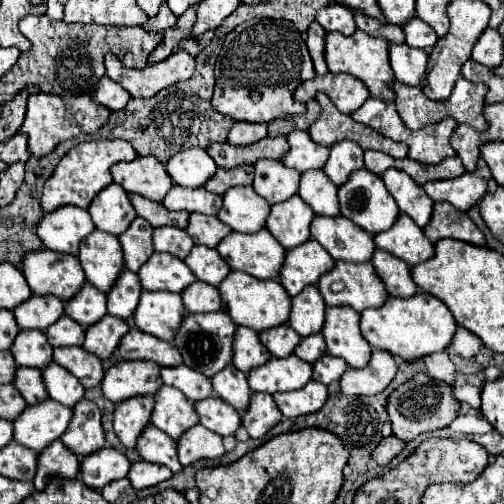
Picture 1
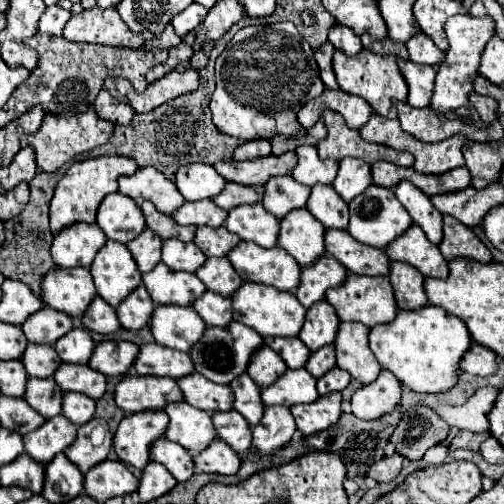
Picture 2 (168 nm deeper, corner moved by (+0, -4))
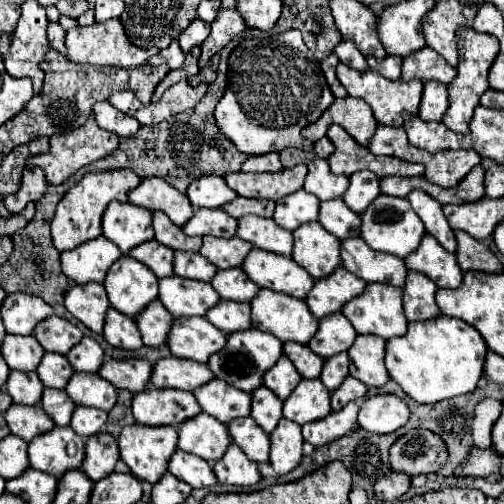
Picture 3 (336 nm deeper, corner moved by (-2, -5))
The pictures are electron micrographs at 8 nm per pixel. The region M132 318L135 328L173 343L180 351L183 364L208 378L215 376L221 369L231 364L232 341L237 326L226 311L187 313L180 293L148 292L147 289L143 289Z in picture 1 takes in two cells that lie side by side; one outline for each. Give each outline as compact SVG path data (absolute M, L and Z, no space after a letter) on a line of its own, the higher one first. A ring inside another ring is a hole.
M143 289L132 318L135 328L171 342L179 332L185 313L180 293L148 292Z
M226 311L207 313L185 313L179 332L176 332L173 341L174 347L180 351L183 364L192 367L197 372L211 378L227 368L232 361L232 341L235 336L236 324Z

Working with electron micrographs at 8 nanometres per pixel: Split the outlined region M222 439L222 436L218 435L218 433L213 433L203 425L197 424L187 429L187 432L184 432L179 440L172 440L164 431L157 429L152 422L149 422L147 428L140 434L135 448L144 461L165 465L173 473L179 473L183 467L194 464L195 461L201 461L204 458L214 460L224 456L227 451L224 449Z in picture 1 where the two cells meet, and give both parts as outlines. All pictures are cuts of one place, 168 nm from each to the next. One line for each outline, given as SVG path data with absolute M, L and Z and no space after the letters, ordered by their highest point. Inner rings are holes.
M149 422L140 434L135 448L144 461L165 465L173 473L179 473L183 469L178 460L175 440L161 429L157 429L152 422Z
M194 425L183 433L179 440L175 440L179 463L186 467L195 461L217 459L226 454L222 436L203 427Z

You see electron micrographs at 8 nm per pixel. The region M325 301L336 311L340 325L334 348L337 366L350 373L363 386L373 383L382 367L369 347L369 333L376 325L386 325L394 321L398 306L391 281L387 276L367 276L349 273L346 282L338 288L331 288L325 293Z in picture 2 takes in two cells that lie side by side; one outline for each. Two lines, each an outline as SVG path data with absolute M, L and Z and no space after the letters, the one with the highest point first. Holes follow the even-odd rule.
M349 273L346 282L338 288L331 288L325 293L325 301L336 311L340 322L366 325L370 330L376 325L386 325L394 321L398 306L391 281L387 276L367 276Z
M340 322L334 348L337 366L350 373L363 386L373 383L382 367L369 347L370 329L366 325Z

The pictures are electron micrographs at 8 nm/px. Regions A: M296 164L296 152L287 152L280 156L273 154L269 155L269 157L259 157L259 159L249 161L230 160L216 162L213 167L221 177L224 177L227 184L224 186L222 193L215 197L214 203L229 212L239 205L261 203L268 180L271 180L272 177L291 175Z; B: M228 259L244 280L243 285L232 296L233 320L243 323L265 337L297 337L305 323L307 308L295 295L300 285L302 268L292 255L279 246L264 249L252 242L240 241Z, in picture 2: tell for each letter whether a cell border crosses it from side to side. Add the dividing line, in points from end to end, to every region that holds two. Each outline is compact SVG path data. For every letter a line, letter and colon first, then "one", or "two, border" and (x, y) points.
A: two, border (227, 182), (246, 184), (264, 187)
B: two, border (244, 282), (253, 281), (270, 284), (281, 290), (294, 292)

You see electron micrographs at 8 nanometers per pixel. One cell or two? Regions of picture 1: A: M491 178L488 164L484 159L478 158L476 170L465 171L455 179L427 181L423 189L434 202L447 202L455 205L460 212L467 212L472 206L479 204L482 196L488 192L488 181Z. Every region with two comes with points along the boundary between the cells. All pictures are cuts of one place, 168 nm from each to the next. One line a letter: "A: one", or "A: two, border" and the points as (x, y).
A: one

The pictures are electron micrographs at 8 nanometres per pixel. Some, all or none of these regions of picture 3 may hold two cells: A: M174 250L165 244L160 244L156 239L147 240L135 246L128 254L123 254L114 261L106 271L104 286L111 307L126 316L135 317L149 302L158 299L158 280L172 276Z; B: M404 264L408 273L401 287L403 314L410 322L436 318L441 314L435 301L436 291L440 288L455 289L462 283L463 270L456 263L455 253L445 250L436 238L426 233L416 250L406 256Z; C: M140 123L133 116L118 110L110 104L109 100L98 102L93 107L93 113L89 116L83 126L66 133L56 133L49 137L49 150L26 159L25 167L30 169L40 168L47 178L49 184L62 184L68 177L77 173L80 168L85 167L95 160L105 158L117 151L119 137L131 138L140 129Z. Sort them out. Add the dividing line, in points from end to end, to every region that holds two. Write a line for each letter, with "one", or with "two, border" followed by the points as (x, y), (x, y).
A: two, border (127, 254), (144, 264), (158, 278)
B: two, border (408, 269), (417, 270), (427, 275), (438, 289)
C: two, border (92, 113), (94, 120), (103, 129), (113, 131), (119, 136)

